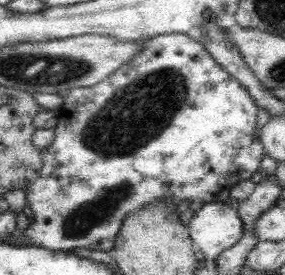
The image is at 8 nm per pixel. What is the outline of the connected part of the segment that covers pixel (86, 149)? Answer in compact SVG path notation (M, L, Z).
M172 33L141 41L138 53L134 53L134 57L130 57L130 61L120 65L105 80L86 88L74 87L68 92L68 97L63 99L63 105L57 111L58 122L55 127L54 141L50 147L41 150L43 166L40 175L25 189L28 205L34 215L34 222L31 222L28 229L24 231L28 246L46 248L52 251L67 251L75 247L85 247L86 249L107 252L109 249L113 249L126 216L139 212L149 204L164 200L170 204L170 207L176 207L186 200L190 202L200 200L204 204L212 202L227 204L231 199L230 190L232 187L241 181L258 179L257 172L260 171L260 163L262 163L266 153L260 138L261 129L257 129L259 112L256 109L257 106L248 96L245 88L240 85L240 82L234 80L221 65L217 64L200 41L190 39L188 35Z

